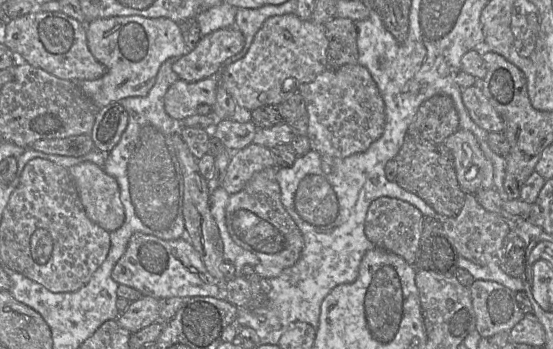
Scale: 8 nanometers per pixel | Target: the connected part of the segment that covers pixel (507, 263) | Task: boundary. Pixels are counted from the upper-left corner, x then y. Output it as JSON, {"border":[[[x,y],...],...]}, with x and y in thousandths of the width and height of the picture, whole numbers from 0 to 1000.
{"border":[[[926,656],[913,679],[901,722],[901,756],[906,774],[928,797],[944,797],[951,762],[949,699]]]}

